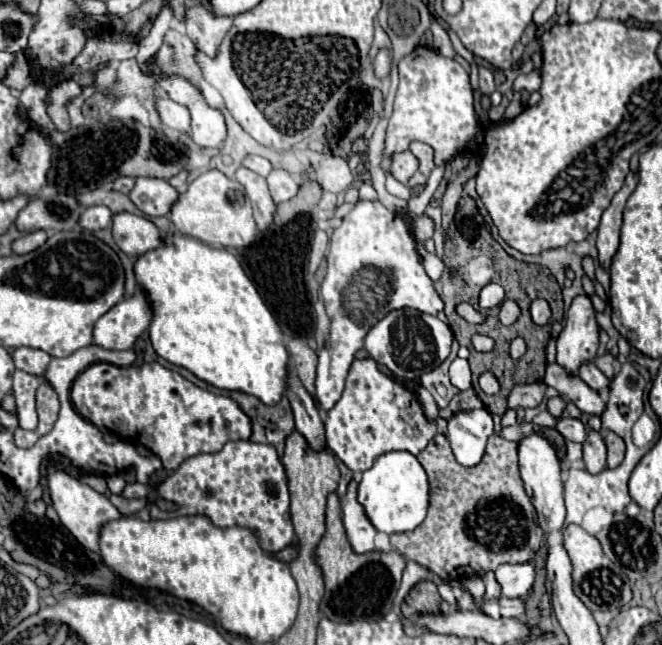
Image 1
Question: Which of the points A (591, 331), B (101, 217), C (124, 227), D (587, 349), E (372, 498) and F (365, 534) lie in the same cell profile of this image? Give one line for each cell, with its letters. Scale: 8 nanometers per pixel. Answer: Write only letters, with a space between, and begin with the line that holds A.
A D
B
C
E
F

